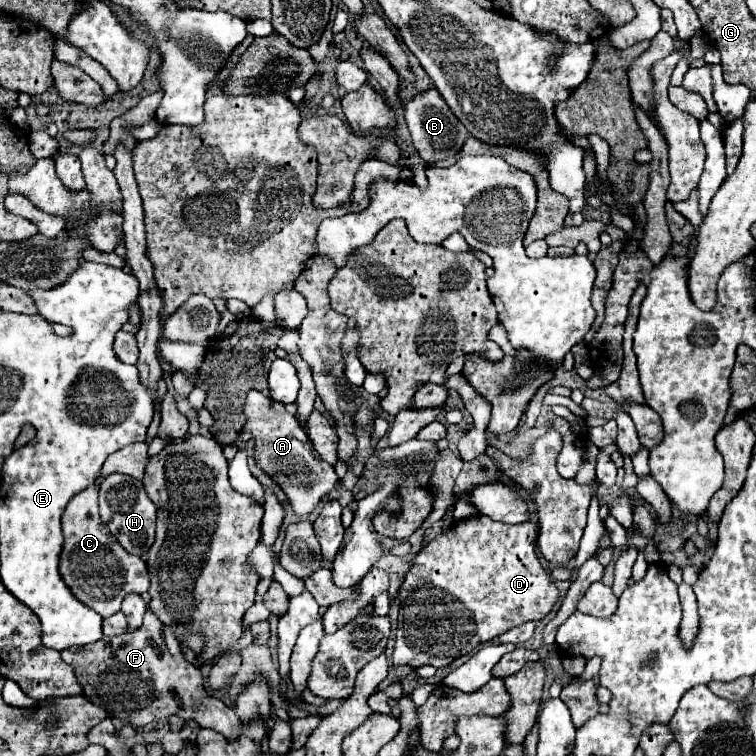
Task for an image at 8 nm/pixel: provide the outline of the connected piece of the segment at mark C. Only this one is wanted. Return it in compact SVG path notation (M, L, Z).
M97 485L87 487L75 495L63 511L61 529L65 541L59 571L71 593L87 607L93 607L103 619L107 619L121 609L121 601L127 593L147 593L149 577L145 561L139 555L125 551L121 543L109 533L107 525L99 519L97 489Z

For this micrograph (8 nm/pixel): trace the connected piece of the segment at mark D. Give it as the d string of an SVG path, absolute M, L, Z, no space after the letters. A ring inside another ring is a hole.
M473 515L469 519L463 519L459 523L455 523L449 531L443 531L441 535L437 535L433 541L429 541L413 559L411 569L407 571L401 589L399 589L399 627L397 627L397 639L395 639L395 647L393 647L393 665L411 665L411 667L421 667L421 665L433 665L433 667L445 667L449 665L453 659L467 655L471 651L475 651L481 643L487 643L491 639L495 639L497 635L513 629L515 625L521 625L525 621L539 621L543 619L551 607L557 601L557 587L555 583L549 579L549 575L545 573L545 569L541 567L537 553L535 553L535 539L537 539L537 525L535 523L521 523L521 525L507 525L501 521L493 521L487 515Z

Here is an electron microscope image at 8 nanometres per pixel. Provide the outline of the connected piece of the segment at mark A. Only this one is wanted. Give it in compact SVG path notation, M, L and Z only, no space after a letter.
M251 389L247 393L247 401L243 405L243 415L245 415L245 425L243 433L251 433L251 441L255 443L253 447L253 459L257 467L261 467L287 495L293 511L299 517L309 515L321 499L335 489L339 483L339 477L327 461L321 459L321 455L313 449L313 443L309 441L307 433L299 425L297 417L291 415L285 409L285 403L273 401L259 391Z

